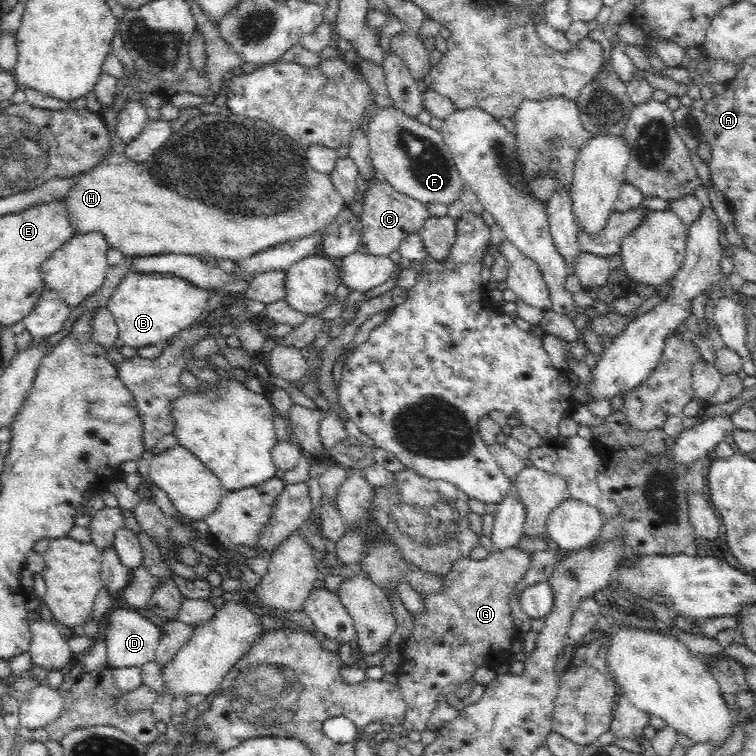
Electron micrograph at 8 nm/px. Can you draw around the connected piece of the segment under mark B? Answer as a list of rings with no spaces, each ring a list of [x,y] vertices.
[[[128,272],[122,283],[113,292],[110,302],[108,302],[107,310],[116,320],[120,339],[124,341],[126,346],[137,349],[140,346],[152,346],[158,344],[158,342],[165,343],[182,330],[186,330],[188,327],[203,320],[210,300],[216,294],[217,292],[212,289],[200,289],[182,278],[170,276],[169,274]]]

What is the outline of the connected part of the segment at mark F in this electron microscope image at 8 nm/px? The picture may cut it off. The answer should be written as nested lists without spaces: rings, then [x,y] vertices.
[[[392,106],[377,110],[367,125],[373,169],[380,172],[396,192],[424,204],[449,205],[460,200],[464,184],[440,130],[422,124]]]

